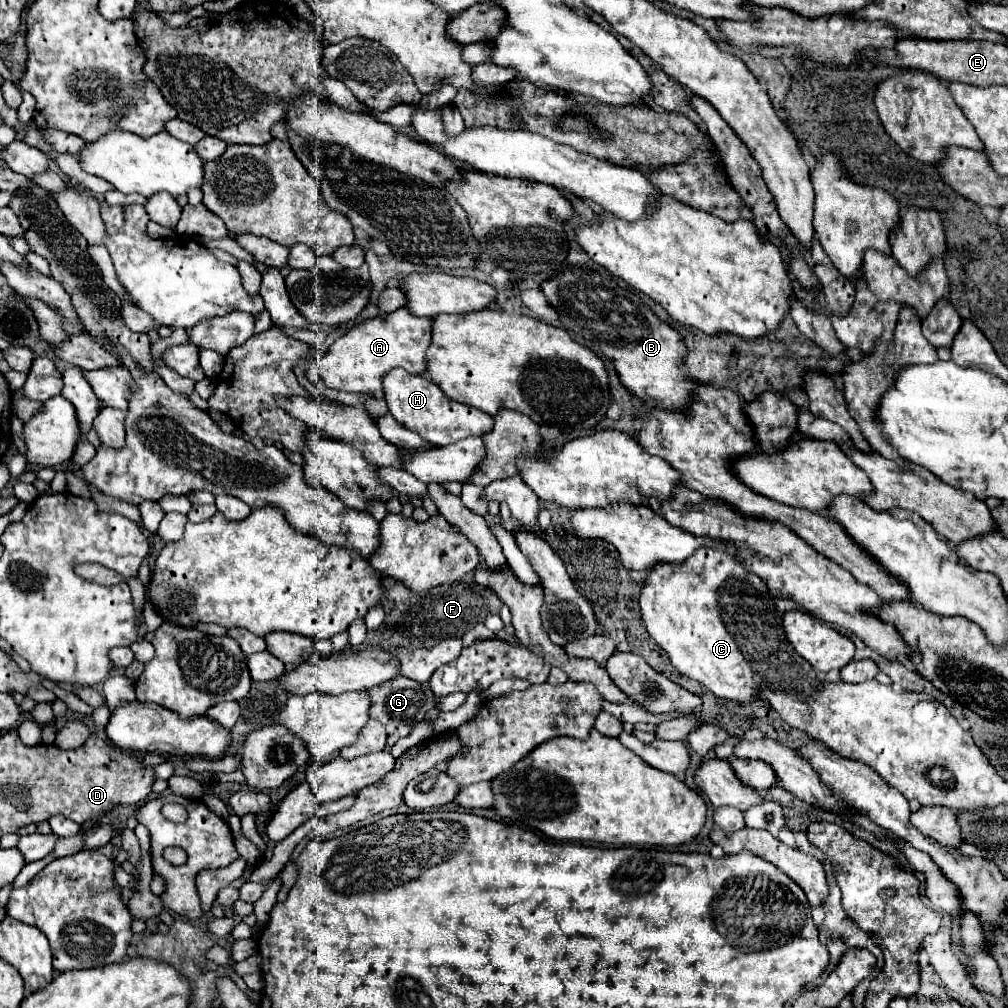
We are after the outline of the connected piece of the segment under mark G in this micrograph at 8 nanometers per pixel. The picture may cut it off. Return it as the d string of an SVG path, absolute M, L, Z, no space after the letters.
M396 676L382 686L370 688L368 694L372 698L370 718L382 722L390 730L398 726L418 724L430 710L438 706L436 696L430 688L406 676Z

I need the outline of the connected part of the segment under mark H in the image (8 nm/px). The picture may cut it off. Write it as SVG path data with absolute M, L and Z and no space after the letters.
M394 368L384 376L384 394L390 414L434 446L448 446L450 442L458 442L468 436L484 436L494 426L494 418L490 414L446 398L446 394L428 376L408 374L402 368Z

